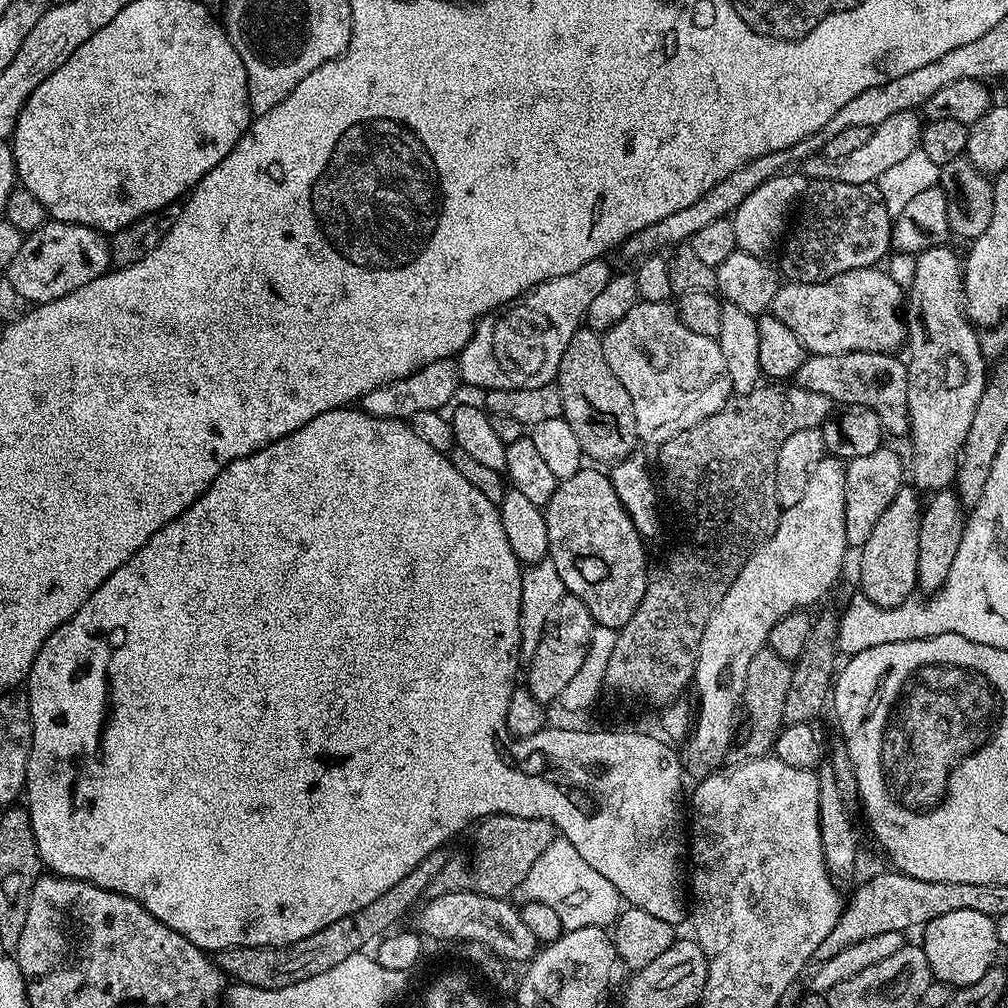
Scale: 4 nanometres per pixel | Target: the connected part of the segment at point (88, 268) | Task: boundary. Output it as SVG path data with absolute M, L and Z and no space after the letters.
M49 218L42 226L38 226L38 230L25 235L18 254L14 254L14 262L10 262L6 279L10 282L10 286L14 286L14 290L18 290L18 294L22 294L22 298L28 300L29 305L35 306L54 302L58 298L66 298L66 294L74 294L78 286L86 286L86 282L109 271L111 264L112 246L105 233L95 228L88 228L84 224L71 224Z

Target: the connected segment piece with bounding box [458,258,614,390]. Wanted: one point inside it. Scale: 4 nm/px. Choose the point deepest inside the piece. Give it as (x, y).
(519, 346)

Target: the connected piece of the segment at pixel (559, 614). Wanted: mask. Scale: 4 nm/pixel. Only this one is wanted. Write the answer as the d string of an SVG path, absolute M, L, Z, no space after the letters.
M564 595L558 602L558 606L554 606L554 610L550 610L550 618L546 618L546 626L542 630L538 650L527 661L526 687L534 694L536 700L559 701L562 690L569 685L570 678L573 678L582 667L593 627L594 621L590 610L586 610L586 602L582 602L582 598L577 596Z

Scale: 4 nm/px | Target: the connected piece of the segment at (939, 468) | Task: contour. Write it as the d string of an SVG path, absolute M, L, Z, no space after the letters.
M941 246L931 248L925 252L919 253L915 257L916 269L914 270L914 278L912 279L908 292L908 312L906 308L906 349L908 348L908 356L906 355L906 363L908 366L908 413L910 414L910 441L912 440L912 464L910 460L910 480L917 489L925 490L944 490L949 487L956 479L956 466L958 457L964 443L966 442L966 434L970 434L970 421L974 418L974 410L978 410L978 398L982 398L982 390L986 379L986 357L982 347L981 337L978 335L977 329L973 327L967 316L964 315L964 273L962 271L962 260L958 255L955 256L951 252L951 247Z

